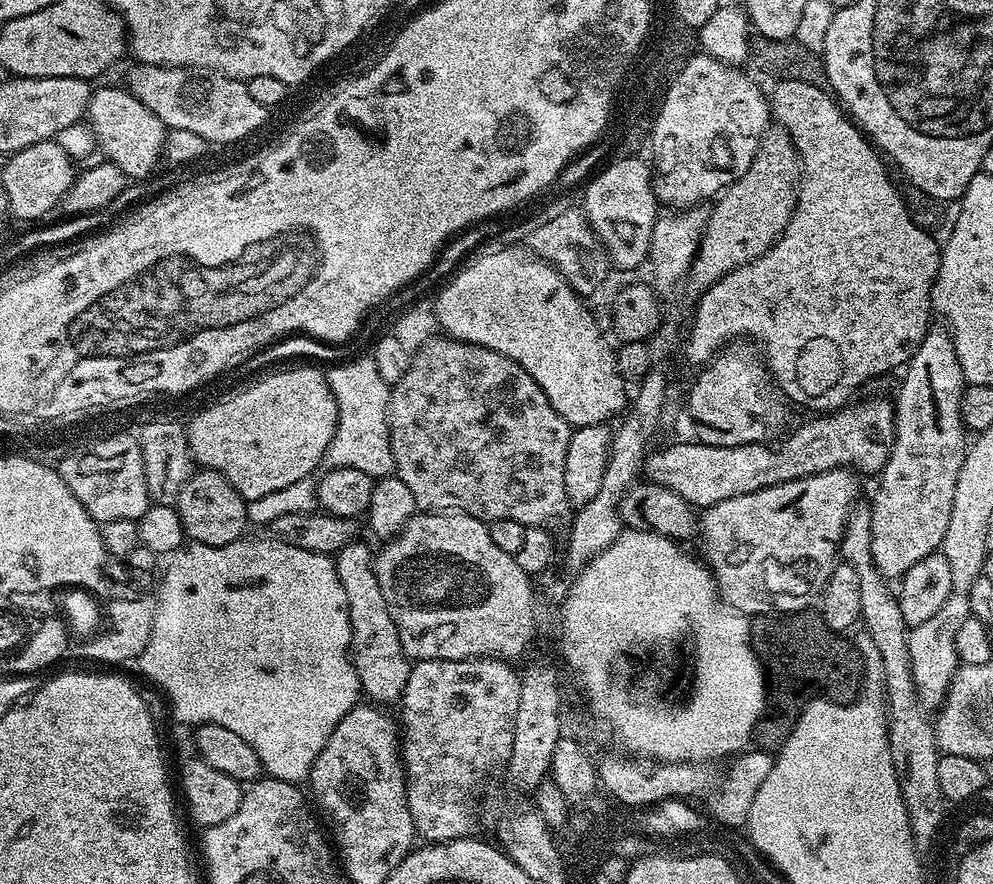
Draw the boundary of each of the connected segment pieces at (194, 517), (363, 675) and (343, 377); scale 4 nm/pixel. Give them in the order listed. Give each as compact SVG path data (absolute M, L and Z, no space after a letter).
M207 470L193 471L191 478L182 486L174 501L178 518L182 518L182 530L193 544L205 544L211 548L226 546L241 539L250 528L248 501L226 482L217 472Z
M361 542L348 544L341 552L335 553L338 578L342 582L342 590L346 590L346 602L350 614L350 626L352 627L352 646L350 659L354 669L354 680L365 692L367 699L377 706L395 705L404 695L404 687L408 681L408 675L412 669L408 655L402 650L402 638L398 638L398 626L394 626L394 618L390 618L390 610L386 598L382 596L382 586L378 586L376 577L376 565L374 563L373 549L368 549Z
M360 354L333 363L326 375L338 406L338 422L328 447L327 463L333 468L362 470L362 474L373 478L393 475L394 458L388 429L388 403L392 390L389 384L382 382L382 374L378 374L378 366L374 366L371 355Z

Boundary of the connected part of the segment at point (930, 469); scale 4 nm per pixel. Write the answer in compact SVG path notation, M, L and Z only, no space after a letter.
M929 327L918 350L914 350L908 360L902 375L904 381L900 384L900 393L894 396L896 437L892 443L890 458L878 474L880 485L876 488L876 497L870 500L873 560L881 575L892 582L899 581L900 577L906 574L906 570L914 566L914 562L922 562L922 558L926 558L943 545L946 525L950 523L950 510L954 506L954 486L958 486L958 474L962 470L966 451L966 429L960 413L960 399L966 381L952 337L943 327Z

